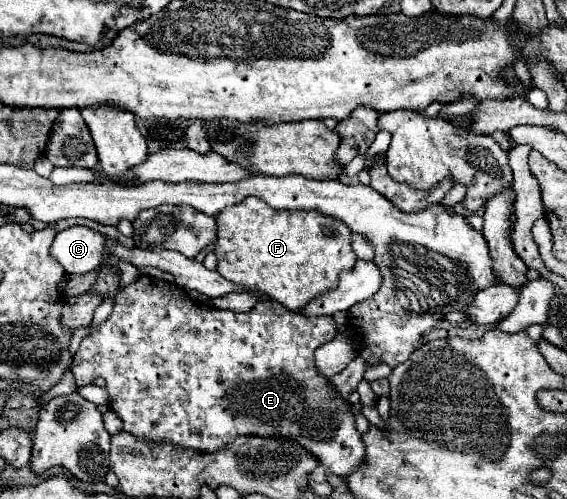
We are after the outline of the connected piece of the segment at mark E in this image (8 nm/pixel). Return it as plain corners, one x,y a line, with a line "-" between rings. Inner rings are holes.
139,276
135,282
127,284
125,288
119,288
119,292
115,296
113,312
109,314
109,318
105,322
97,324
97,326
91,326
89,334
81,340
81,348
73,356
71,372
75,374
77,386
91,384
97,376
103,376
107,380
109,408
123,420
123,428
127,432
131,432
133,436
139,436
139,438
145,438
145,440
151,440
151,442
169,440
177,446
193,448
193,450
199,450
199,452
215,452
221,446
231,444
237,436
281,434
281,436
293,438
297,444
301,444
303,448
313,452
317,456
319,464
327,466
337,476
349,476
351,472
355,472
363,466
363,462
365,462
365,444
361,440
361,434
355,428
355,418
349,410
349,404
335,394
335,390
331,388
331,384
325,376
319,376
315,372
315,358
313,358
313,352
321,344
333,340
335,334
337,334
337,330
335,330
335,322
333,322
331,316
317,316
317,318
299,316
295,312
289,312
287,308
283,308
275,300
257,302
253,310
243,312
243,314
235,314
235,312
229,312
229,310
217,310
217,308
211,308
207,304
191,300
187,296
187,292
183,288
179,288
177,284
171,284
171,282
165,282
165,280
155,280
153,276

